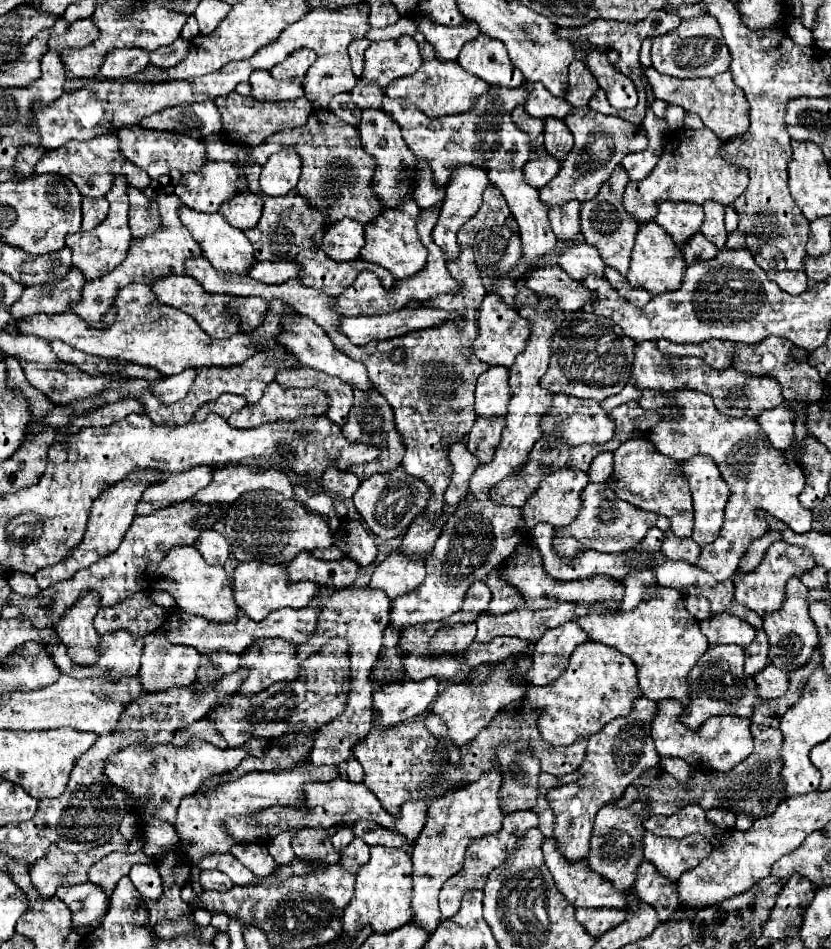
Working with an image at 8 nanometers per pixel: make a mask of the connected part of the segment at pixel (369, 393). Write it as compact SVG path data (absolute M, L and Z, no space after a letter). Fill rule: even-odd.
M353 387L353 395L355 395L353 407L349 411L347 423L341 427L341 433L345 435L345 439L349 439L349 443L377 445L381 449L379 457L373 459L371 463L363 463L363 465L357 465L357 467L347 467L347 473L353 473L363 481L365 477L371 477L373 473L389 473L389 471L393 471L403 459L405 445L401 443L401 437L397 435L395 421L393 421L393 409L389 407L387 399L377 389L371 387L367 391L361 391L361 389Z

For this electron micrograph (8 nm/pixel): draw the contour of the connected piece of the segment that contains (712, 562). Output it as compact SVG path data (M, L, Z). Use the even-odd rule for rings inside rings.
M645 389L641 399L637 401L641 409L659 411L661 423L651 427L649 439L663 453L677 461L689 461L691 457L703 453L713 457L717 463L723 481L731 489L731 499L725 509L725 523L717 535L717 539L705 547L701 547L701 555L697 559L697 567L709 571L715 579L731 579L737 571L737 563L741 553L745 553L747 543L751 543L757 535L767 531L767 523L757 511L765 511L775 519L787 523L795 533L807 533L811 529L813 515L811 511L803 511L799 503L801 487L805 487L805 477L801 475L801 467L795 461L789 461L781 451L777 451L757 419L753 417L727 417L721 415L713 407L713 399L709 395L701 395L699 391L655 391ZM667 409L679 409L679 415L667 413Z

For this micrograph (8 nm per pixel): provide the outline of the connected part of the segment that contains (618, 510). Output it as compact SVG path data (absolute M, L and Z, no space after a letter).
M589 483L581 493L581 511L565 527L555 529L553 533L553 551L565 561L571 563L583 551L595 549L601 553L621 553L637 547L647 531L655 525L657 515L649 511L637 511L637 507L629 507L629 503L617 499L613 491L609 491L607 483Z

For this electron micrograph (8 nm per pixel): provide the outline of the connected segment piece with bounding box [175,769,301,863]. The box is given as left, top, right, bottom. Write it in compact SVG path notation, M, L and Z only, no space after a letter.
M293 769L271 773L247 773L235 781L205 789L199 795L187 795L185 799L181 799L175 829L181 839L193 843L191 847L187 847L187 855L193 863L197 863L201 855L231 851L235 841L225 833L225 821L229 817L251 815L253 811L261 811L275 803L301 803L301 785L293 781Z

